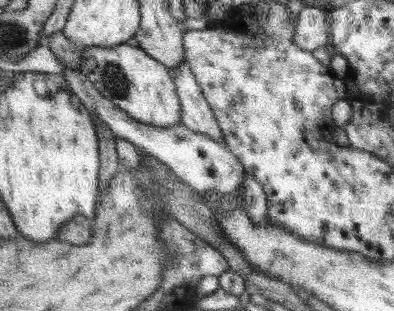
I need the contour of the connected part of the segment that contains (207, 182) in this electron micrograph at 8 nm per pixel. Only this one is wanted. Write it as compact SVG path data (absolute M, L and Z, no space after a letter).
M61 64L65 75L63 83L80 98L80 101L83 101L84 105L87 105L88 109L97 113L115 136L130 141L138 150L164 163L180 179L180 182L198 192L215 189L221 193L232 193L240 189L240 185L244 183L244 168L224 144L203 133L188 129L181 121L172 127L156 127L140 123L108 101L108 98L105 98L78 68Z

